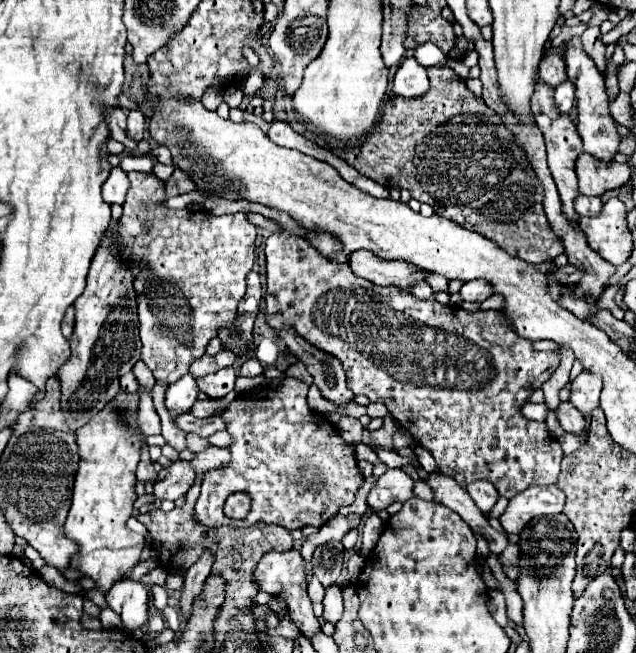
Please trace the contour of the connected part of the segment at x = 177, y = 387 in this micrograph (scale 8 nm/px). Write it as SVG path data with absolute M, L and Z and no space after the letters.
M186 373L184 377L180 377L174 385L168 387L166 391L166 409L172 413L172 415L178 415L178 413L186 413L190 411L190 407L194 405L198 397L198 385L196 385L196 379Z

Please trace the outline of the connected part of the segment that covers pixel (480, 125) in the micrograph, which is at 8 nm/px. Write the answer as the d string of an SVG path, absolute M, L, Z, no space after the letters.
M447 65L428 67L427 74L430 81L428 93L414 99L390 99L380 123L370 131L370 135L360 141L356 149L348 149L344 153L346 163L380 185L408 189L414 199L432 205L436 215L484 235L514 257L534 265L556 259L564 249L558 237L550 233L550 225L542 209L542 187L526 161L526 153L514 143L500 117L492 113L492 109L488 109L486 103L478 99Z

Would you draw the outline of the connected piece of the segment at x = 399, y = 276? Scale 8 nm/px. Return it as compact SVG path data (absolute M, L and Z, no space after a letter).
M368 249L354 251L348 257L348 263L354 269L354 273L358 273L360 277L366 277L376 285L398 285L402 289L408 289L410 283L424 279L424 275L418 273L410 263L384 261L384 259L378 259Z

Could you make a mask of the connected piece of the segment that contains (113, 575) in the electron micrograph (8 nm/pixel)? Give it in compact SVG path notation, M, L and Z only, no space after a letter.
M106 405L98 417L78 429L78 447L80 465L74 481L72 507L64 523L64 535L78 545L78 553L70 559L70 567L90 577L96 589L106 593L140 561L144 547L144 537L126 527L126 521L132 517L132 503L136 501L134 471L140 461L138 441L118 425L114 409Z

